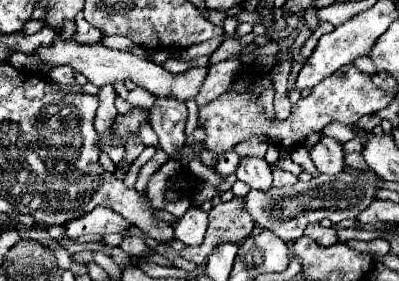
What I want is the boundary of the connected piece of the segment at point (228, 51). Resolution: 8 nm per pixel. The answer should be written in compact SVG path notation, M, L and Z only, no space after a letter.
M248 34L248 36L240 36L240 38L226 38L220 48L210 54L210 66L212 64L218 64L222 60L228 60L228 58L240 58L242 54L242 48L250 46L254 42L254 34Z

